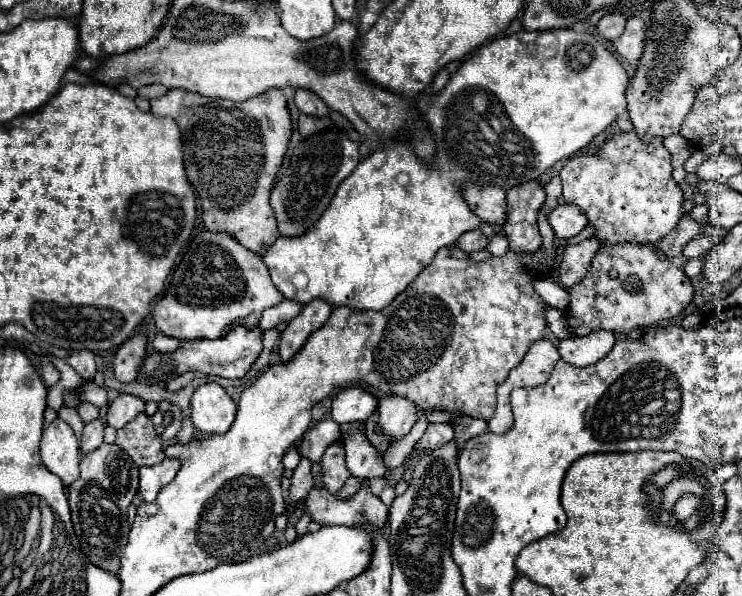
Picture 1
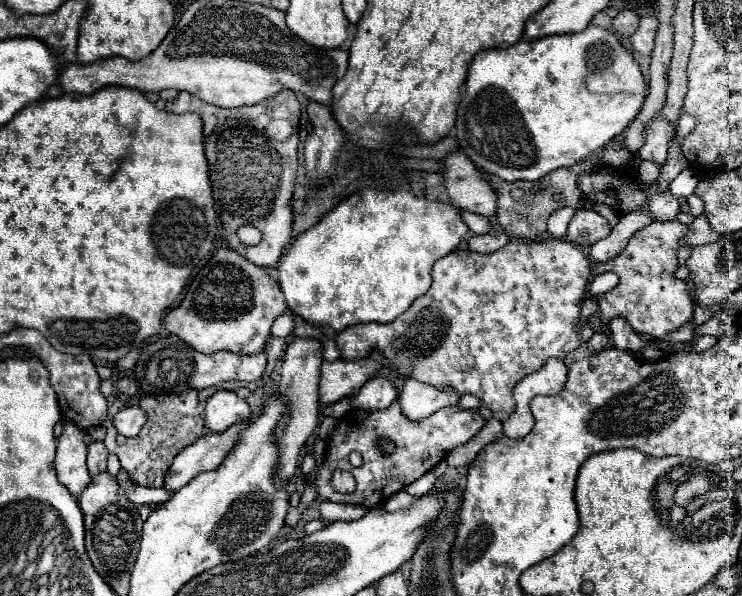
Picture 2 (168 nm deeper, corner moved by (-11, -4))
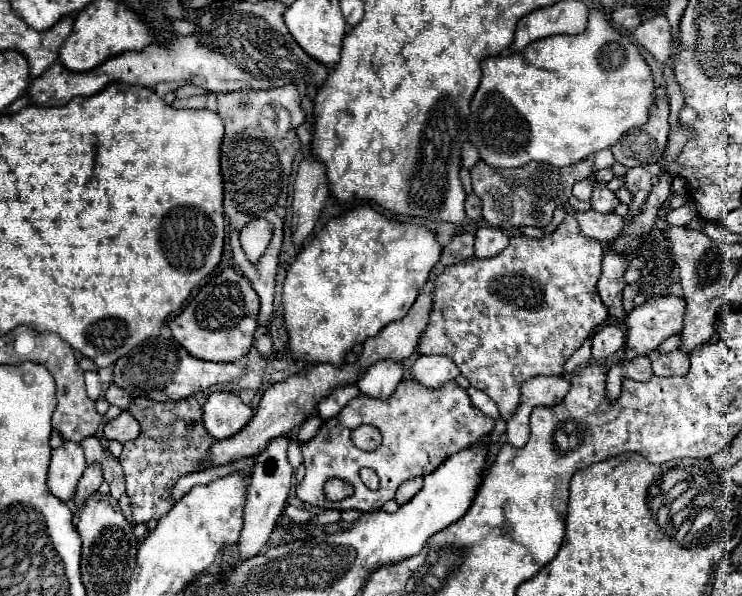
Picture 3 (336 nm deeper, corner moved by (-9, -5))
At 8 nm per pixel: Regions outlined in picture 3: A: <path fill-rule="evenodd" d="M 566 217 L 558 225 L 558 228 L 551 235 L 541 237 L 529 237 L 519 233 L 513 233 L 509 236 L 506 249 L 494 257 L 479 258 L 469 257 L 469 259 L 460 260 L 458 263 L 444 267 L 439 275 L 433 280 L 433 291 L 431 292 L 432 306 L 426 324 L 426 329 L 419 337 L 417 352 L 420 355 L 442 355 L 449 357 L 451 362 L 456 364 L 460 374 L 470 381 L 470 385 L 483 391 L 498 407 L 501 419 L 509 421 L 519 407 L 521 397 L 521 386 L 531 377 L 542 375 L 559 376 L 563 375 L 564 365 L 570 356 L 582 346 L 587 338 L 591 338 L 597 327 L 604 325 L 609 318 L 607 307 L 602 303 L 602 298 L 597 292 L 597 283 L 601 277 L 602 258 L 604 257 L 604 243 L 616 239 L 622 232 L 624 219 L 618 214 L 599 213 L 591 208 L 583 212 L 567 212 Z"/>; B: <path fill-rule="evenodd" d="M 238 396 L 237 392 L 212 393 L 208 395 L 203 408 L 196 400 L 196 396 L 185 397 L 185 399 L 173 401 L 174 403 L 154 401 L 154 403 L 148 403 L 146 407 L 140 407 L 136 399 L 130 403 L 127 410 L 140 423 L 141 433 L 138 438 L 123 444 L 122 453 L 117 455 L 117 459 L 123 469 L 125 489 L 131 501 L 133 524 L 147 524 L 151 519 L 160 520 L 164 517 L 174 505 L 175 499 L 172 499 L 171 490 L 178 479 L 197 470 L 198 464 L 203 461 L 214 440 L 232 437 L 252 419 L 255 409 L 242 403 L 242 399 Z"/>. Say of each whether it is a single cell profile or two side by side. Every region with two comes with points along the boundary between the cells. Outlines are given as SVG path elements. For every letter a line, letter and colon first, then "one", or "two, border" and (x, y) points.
A: two, border (573, 212), (572, 215), (578, 229), (584, 235), (603, 243)
B: two, border (203, 408), (203, 426), (215, 439)

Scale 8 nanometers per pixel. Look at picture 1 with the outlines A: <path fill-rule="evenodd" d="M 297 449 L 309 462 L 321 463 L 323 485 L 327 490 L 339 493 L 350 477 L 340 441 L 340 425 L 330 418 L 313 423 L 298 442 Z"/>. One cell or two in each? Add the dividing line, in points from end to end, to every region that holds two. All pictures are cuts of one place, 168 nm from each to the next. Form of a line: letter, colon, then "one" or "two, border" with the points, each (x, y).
A: two, border (339, 441), (335, 441), (324, 451), (320, 461)

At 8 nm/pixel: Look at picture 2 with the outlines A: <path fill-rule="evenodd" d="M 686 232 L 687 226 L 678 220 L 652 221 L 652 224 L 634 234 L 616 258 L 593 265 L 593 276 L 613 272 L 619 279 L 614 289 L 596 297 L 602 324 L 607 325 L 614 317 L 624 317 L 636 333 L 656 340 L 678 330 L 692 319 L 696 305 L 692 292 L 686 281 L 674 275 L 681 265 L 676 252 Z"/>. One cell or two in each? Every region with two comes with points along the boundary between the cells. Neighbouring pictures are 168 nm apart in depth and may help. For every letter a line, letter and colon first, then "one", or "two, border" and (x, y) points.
A: one

